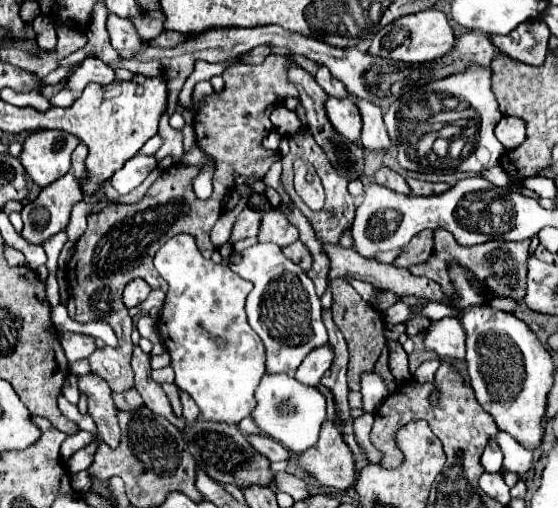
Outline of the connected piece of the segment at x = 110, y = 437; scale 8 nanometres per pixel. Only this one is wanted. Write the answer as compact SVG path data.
M86 374L86 376L78 376L78 386L80 392L88 398L88 414L92 416L98 428L100 440L112 448L118 446L120 428L116 418L116 406L110 400L110 388L106 380L102 380L96 374Z

